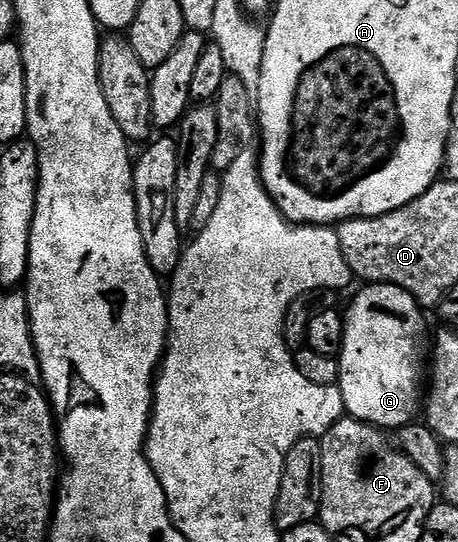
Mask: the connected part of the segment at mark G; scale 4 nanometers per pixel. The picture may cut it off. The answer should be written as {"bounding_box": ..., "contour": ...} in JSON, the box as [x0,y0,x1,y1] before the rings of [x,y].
{"bounding_box":[338,282,425,432],"contour":[[[373,282],[363,289],[346,309],[346,336],[338,355],[338,385],[345,411],[351,417],[392,432],[413,421],[416,409],[419,411],[422,406],[420,365],[424,362],[425,311],[401,286]]]}

